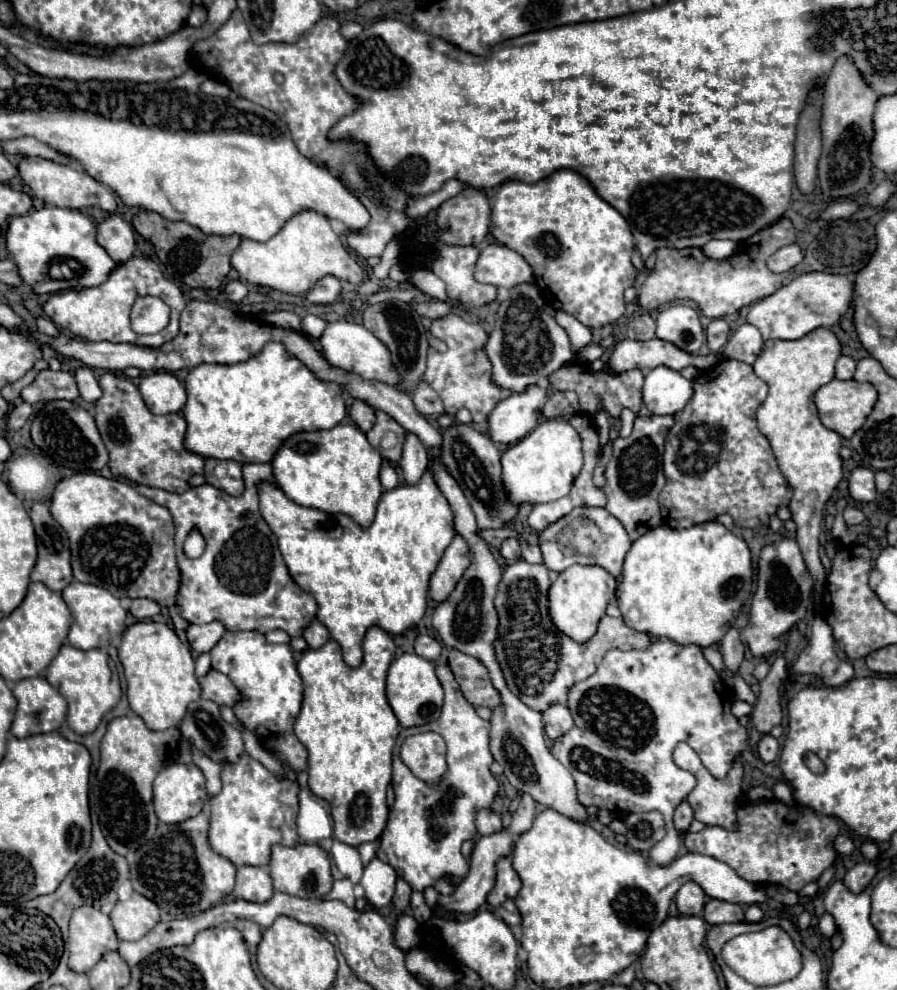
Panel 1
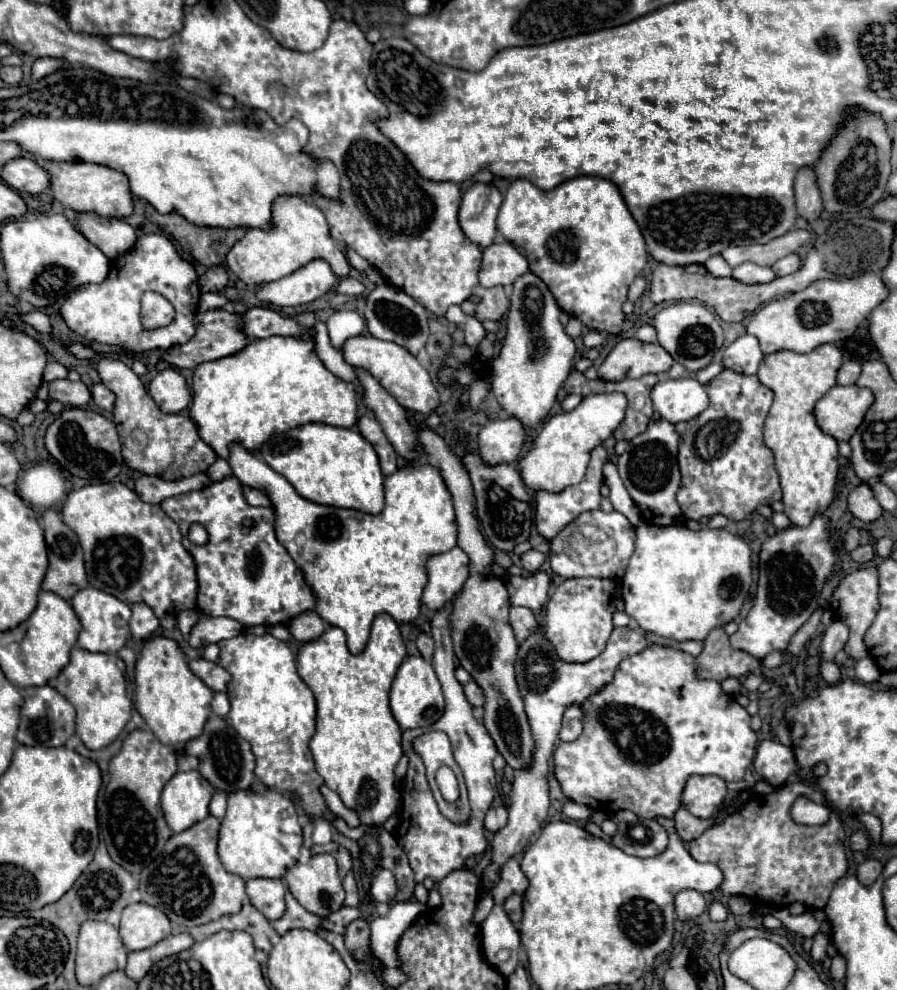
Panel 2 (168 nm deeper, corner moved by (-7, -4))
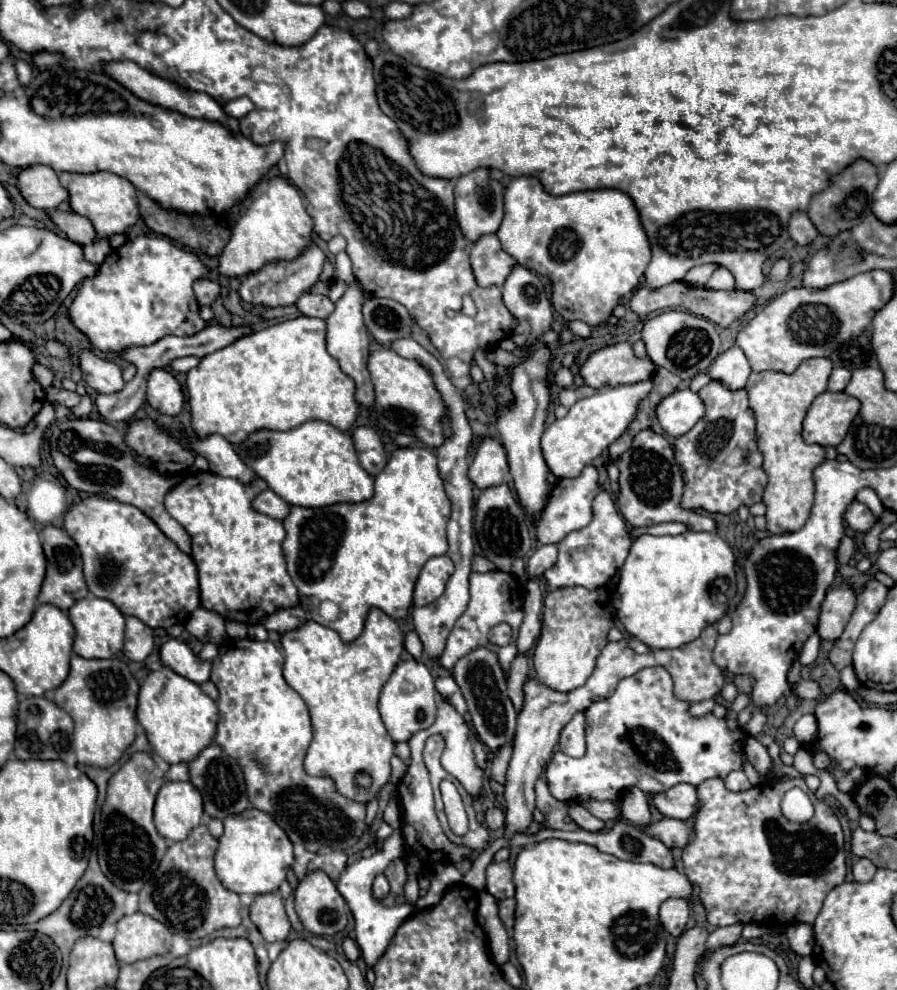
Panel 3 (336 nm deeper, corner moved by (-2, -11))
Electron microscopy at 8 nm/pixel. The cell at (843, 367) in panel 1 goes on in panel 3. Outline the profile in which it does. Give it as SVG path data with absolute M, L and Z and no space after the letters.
M834 368L828 380L828 392L842 392L852 378L852 372L846 368Z

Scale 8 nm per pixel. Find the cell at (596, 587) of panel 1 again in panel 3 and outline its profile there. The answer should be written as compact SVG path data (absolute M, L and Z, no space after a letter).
M556 588L552 590L546 600L544 600L544 616L542 616L542 632L534 650L534 666L536 666L536 676L542 684L560 690L560 692L570 692L578 686L582 686L588 676L594 670L596 658L602 652L602 648L608 644L608 630L614 626L612 624L612 614L606 602L600 600L598 592L592 592L588 588Z

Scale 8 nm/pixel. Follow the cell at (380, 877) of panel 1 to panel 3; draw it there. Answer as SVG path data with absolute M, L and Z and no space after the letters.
M378 874L378 876L376 876L372 892L374 892L374 896L376 896L376 898L384 898L384 896L390 892L390 884L388 884L388 880L386 880L386 876L384 876L384 874Z

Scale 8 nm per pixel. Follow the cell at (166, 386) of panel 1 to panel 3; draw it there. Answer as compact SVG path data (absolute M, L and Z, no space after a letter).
M154 370L148 378L148 392L146 392L146 402L168 416L180 414L184 406L184 396L178 380L168 372L168 370Z

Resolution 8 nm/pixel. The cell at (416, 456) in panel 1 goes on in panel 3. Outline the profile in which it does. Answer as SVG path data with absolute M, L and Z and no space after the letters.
M346 252L336 254L336 278L338 280L346 280L350 282L350 288L346 290L346 294L336 302L336 310L326 318L326 346L328 346L328 354L334 356L342 368L344 374L348 374L354 382L356 382L356 402L362 408L372 410L374 408L374 388L370 382L370 374L366 370L366 360L370 354L370 336L368 330L362 322L362 302L366 300L366 296L362 294L362 288L358 288L354 282L354 274L352 274L352 264Z

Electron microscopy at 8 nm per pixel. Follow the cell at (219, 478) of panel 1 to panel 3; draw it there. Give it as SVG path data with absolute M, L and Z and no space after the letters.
M266 488L264 492L260 492L254 500L252 500L252 508L260 514L266 514L266 516L272 516L272 518L278 518L282 520L286 514L288 514L288 502L284 502L278 494L274 494L270 488Z

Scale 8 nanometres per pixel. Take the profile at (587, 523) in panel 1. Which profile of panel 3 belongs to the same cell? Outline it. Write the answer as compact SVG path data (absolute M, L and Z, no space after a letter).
M604 490L594 498L592 510L594 518L588 526L570 532L562 542L558 542L558 560L552 568L548 568L548 572L544 572L544 578L552 588L584 586L588 590L602 590L610 586L610 592L616 588L618 570L624 564L632 544L630 528L624 516L620 516L612 496Z

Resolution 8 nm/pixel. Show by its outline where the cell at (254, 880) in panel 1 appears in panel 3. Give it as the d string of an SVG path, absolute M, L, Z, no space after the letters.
M276 892L256 894L250 904L250 920L256 924L266 942L284 942L292 930L284 902Z

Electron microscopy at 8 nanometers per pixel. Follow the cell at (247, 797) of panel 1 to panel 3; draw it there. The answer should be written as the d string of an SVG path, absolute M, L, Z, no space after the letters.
M258 812L254 818L246 816L226 816L224 834L218 838L216 850L216 874L224 888L236 894L266 894L276 892L278 886L286 880L286 872L294 864L294 846L288 840L286 832L268 816Z

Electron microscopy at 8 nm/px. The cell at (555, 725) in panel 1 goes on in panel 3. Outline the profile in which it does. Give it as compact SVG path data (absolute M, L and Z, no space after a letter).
M578 712L574 718L564 726L560 732L560 744L558 748L568 756L582 756L586 752L584 744L584 714Z

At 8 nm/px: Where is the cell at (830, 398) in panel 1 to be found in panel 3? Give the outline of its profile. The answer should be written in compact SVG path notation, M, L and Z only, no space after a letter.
M822 392L804 418L802 436L808 444L838 446L860 410L860 400L844 392Z

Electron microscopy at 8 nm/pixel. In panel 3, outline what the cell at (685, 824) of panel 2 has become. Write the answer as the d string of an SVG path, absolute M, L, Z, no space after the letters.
M662 818L660 822L652 822L650 826L646 826L646 830L662 840L668 848L684 848L690 840L690 828L686 826L686 822L676 820L676 818Z

